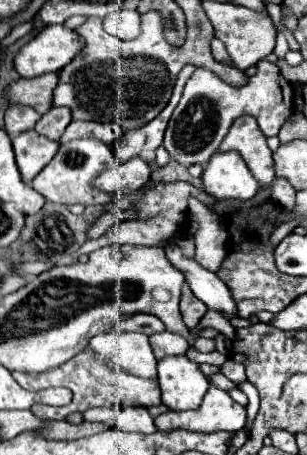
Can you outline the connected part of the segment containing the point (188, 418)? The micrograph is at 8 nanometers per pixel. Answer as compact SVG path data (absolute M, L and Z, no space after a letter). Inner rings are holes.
M210 386L204 402L196 410L186 412L172 412L160 414L154 418L158 432L172 432L172 430L188 430L188 432L238 432L244 428L246 422L246 408L236 404L228 392Z

